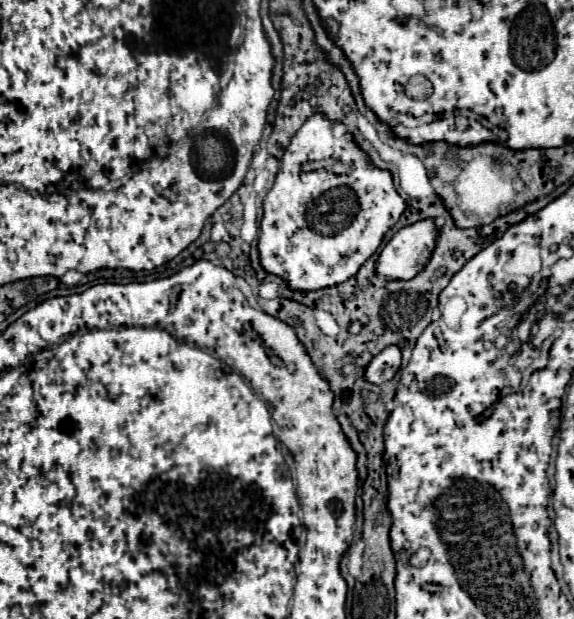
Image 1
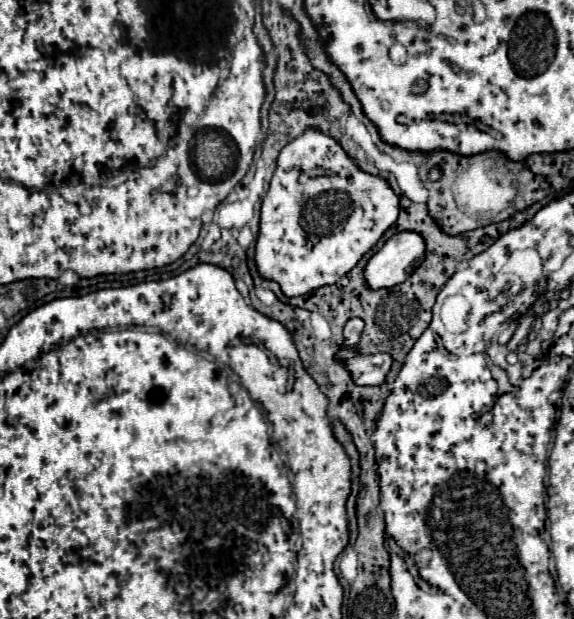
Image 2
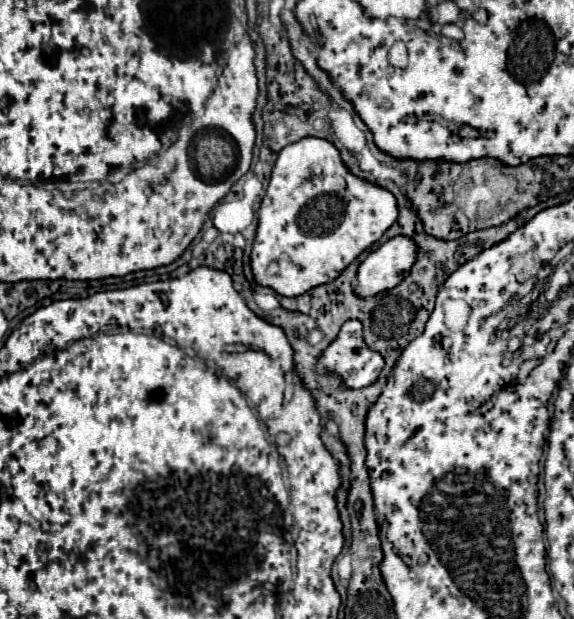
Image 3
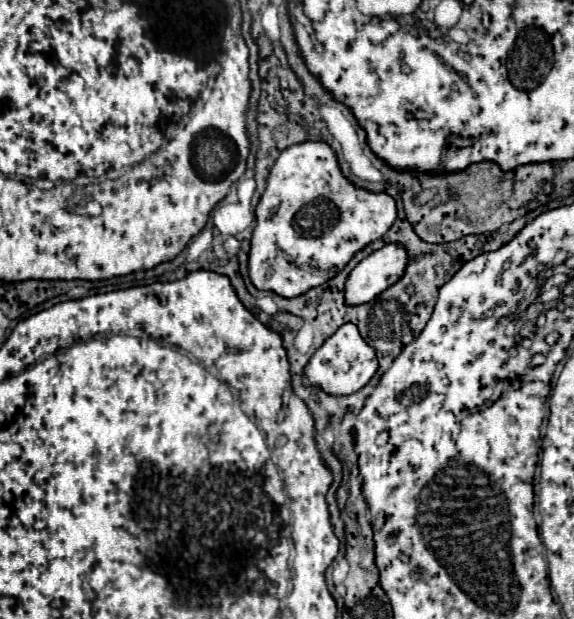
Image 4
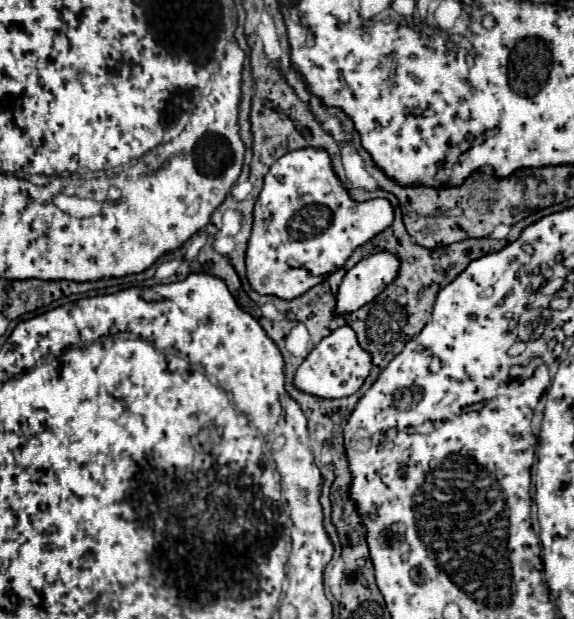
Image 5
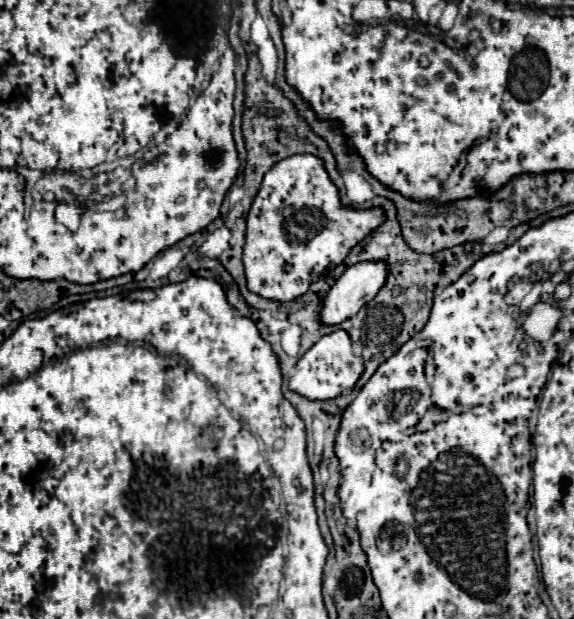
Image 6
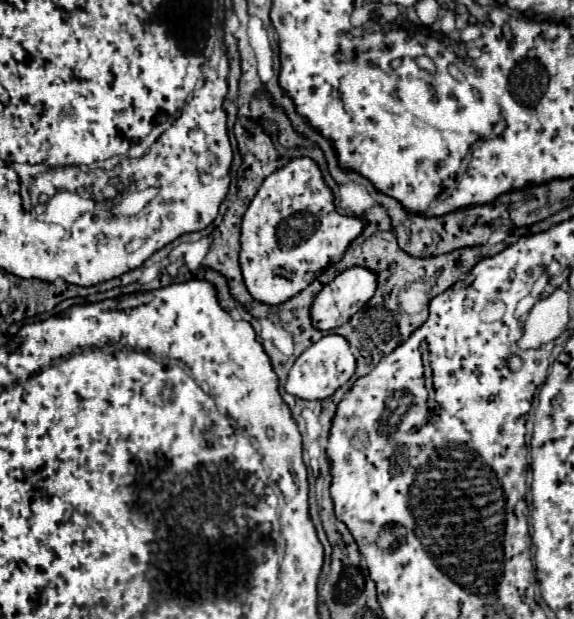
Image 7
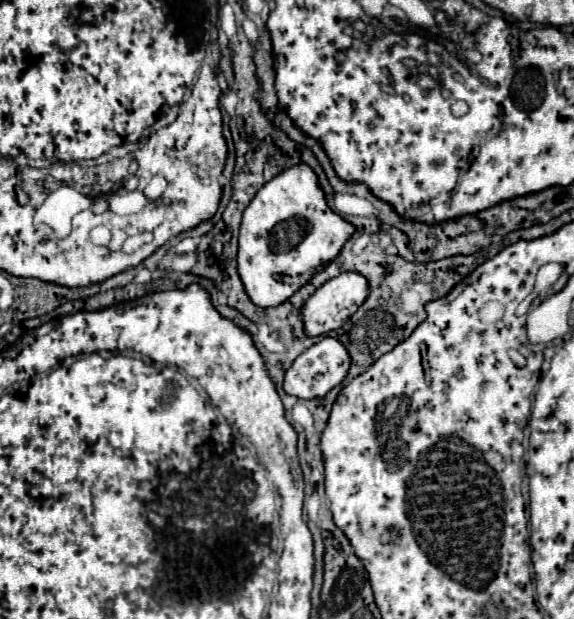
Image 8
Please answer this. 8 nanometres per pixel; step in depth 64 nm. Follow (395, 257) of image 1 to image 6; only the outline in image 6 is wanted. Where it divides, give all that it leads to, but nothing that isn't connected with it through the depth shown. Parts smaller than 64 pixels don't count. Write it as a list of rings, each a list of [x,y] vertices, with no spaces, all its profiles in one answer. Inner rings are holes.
[[[382,260],[358,262],[350,266],[330,288],[322,304],[322,322],[340,324],[352,318],[364,304],[368,304],[384,286],[388,266]]]

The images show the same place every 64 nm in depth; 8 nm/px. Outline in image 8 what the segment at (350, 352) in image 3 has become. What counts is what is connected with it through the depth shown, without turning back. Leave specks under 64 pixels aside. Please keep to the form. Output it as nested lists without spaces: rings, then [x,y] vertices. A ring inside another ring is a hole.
[[[322,338],[318,344],[310,346],[306,352],[302,352],[294,364],[288,368],[284,378],[284,392],[302,400],[322,398],[326,396],[334,386],[338,386],[350,370],[350,354],[346,346],[338,338]]]

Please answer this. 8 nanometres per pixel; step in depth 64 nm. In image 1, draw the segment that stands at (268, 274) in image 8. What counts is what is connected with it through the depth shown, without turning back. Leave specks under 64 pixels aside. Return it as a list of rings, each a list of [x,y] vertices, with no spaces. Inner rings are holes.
[[[326,116],[308,118],[294,134],[276,176],[272,190],[264,200],[264,218],[260,222],[260,262],[266,272],[284,278],[290,290],[318,290],[346,282],[378,250],[384,234],[398,222],[406,210],[406,200],[396,192],[392,172],[376,168],[370,156],[354,142],[354,134],[334,136],[338,122]]]

